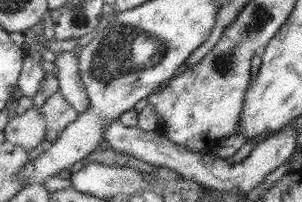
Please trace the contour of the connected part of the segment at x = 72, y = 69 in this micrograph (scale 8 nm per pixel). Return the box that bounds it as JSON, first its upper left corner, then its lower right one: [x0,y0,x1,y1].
[54,51,90,116]

